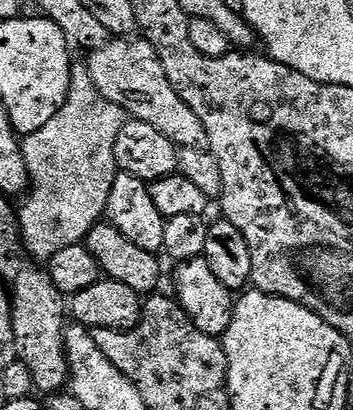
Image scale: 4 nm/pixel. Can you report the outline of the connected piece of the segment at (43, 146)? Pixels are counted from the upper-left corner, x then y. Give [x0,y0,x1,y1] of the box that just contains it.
[17,63,127,262]

